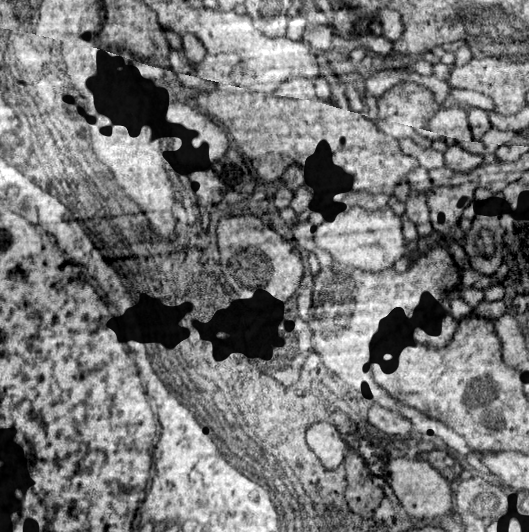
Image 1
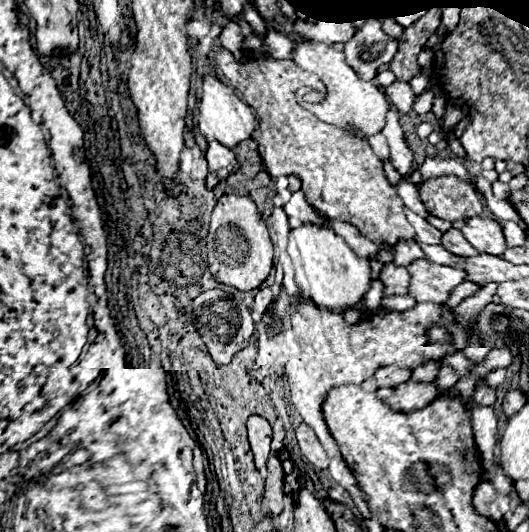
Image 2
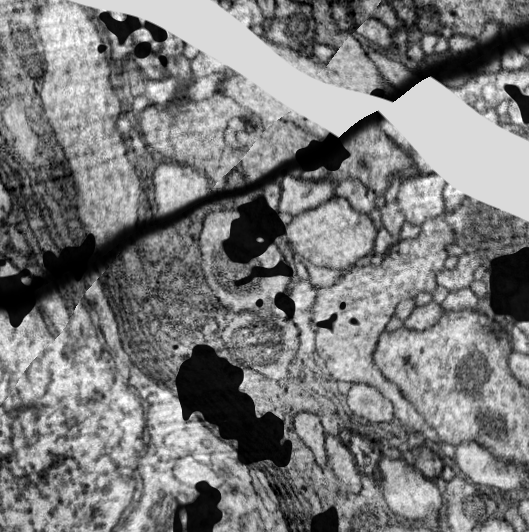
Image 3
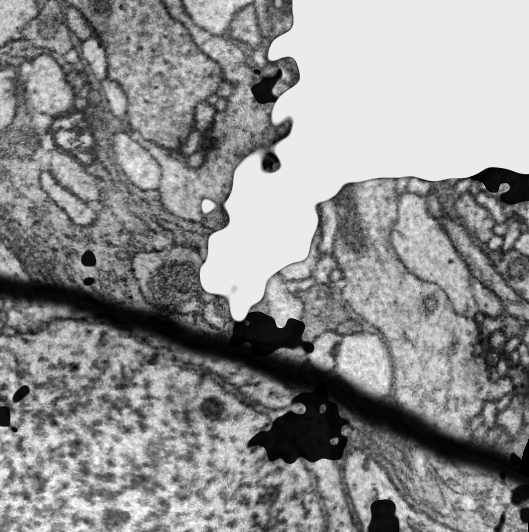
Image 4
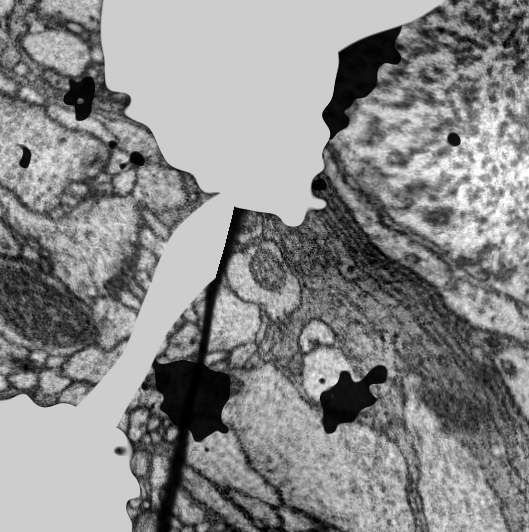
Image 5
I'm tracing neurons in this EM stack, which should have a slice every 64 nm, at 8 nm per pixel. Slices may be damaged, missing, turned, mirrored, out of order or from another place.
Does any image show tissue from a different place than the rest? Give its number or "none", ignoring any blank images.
none

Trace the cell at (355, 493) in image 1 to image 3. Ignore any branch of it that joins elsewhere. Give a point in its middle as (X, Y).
(343, 464)

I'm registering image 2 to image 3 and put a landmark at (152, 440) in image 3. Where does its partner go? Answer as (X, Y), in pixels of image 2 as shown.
(108, 381)

